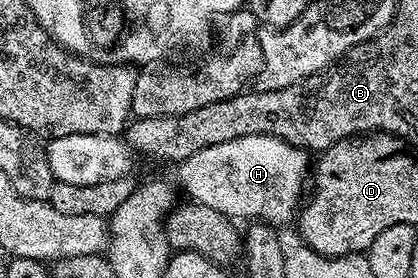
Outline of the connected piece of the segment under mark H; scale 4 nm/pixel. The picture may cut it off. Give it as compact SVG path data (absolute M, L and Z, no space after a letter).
M269 134L238 136L238 140L226 140L226 144L214 144L210 148L202 148L202 152L194 152L194 156L178 163L175 170L178 186L180 181L179 189L184 189L191 201L206 204L206 208L214 208L214 212L222 212L233 220L248 218L280 228L283 222L291 223L297 217L310 178L310 154L299 146L292 146L286 140Z

